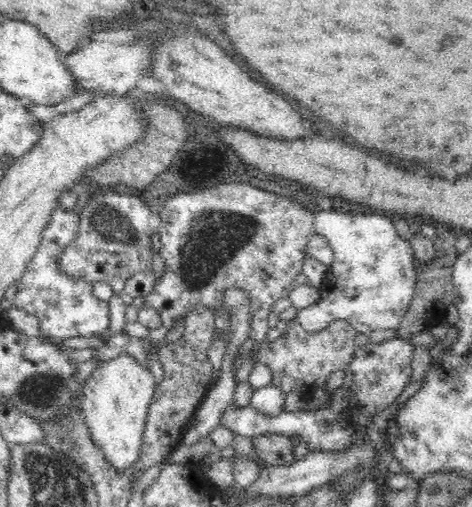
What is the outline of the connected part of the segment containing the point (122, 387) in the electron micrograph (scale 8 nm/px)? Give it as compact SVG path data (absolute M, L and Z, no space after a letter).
M130 355L102 362L80 389L81 411L94 446L102 450L106 460L117 471L124 473L128 467L138 462L141 453L142 435L153 396L158 391L158 383L151 367L142 367L141 363Z

